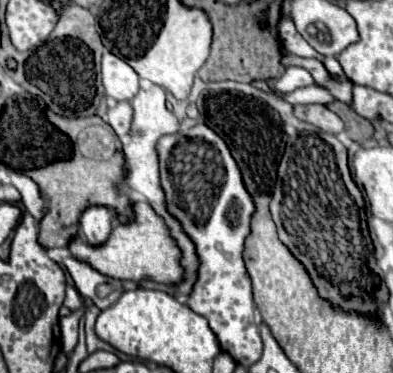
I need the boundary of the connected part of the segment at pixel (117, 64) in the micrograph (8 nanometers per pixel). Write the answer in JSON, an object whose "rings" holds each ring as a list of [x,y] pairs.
{"rings":[[[113,53],[103,55],[103,87],[107,97],[115,101],[131,101],[139,91],[137,73]]]}

